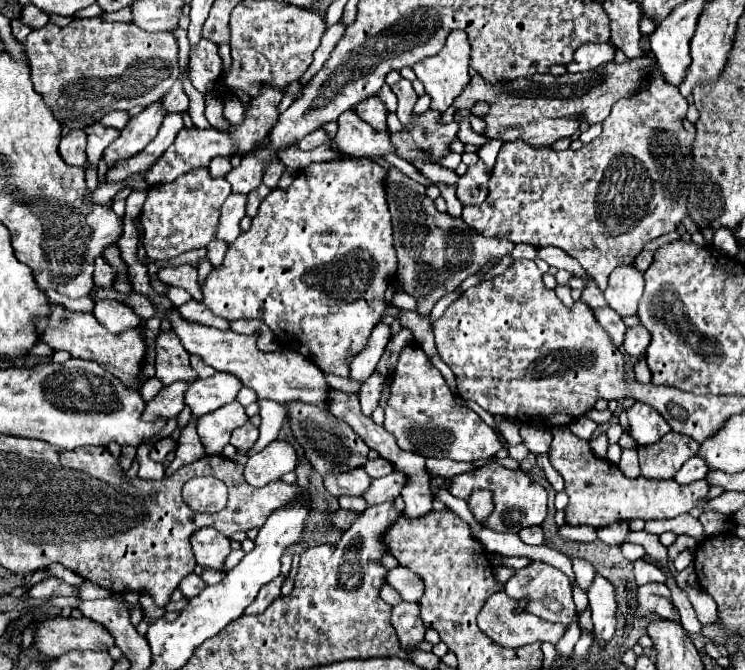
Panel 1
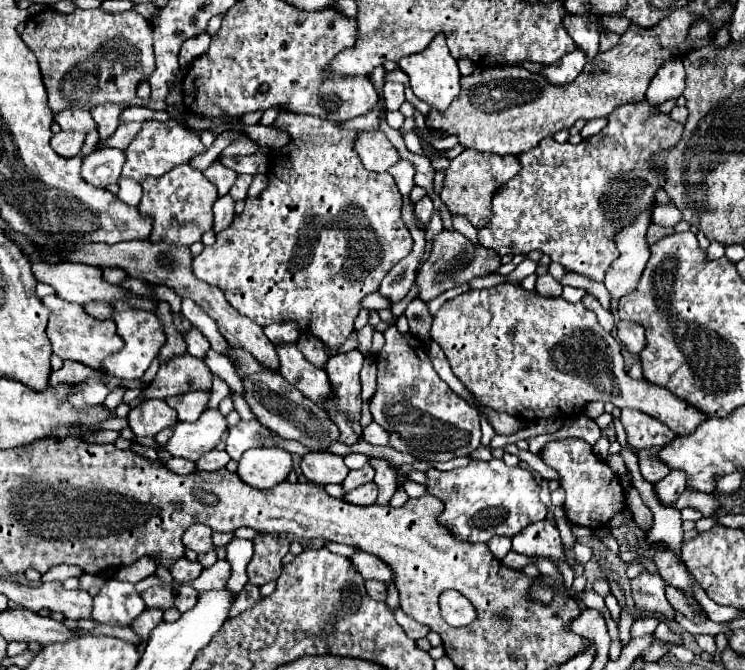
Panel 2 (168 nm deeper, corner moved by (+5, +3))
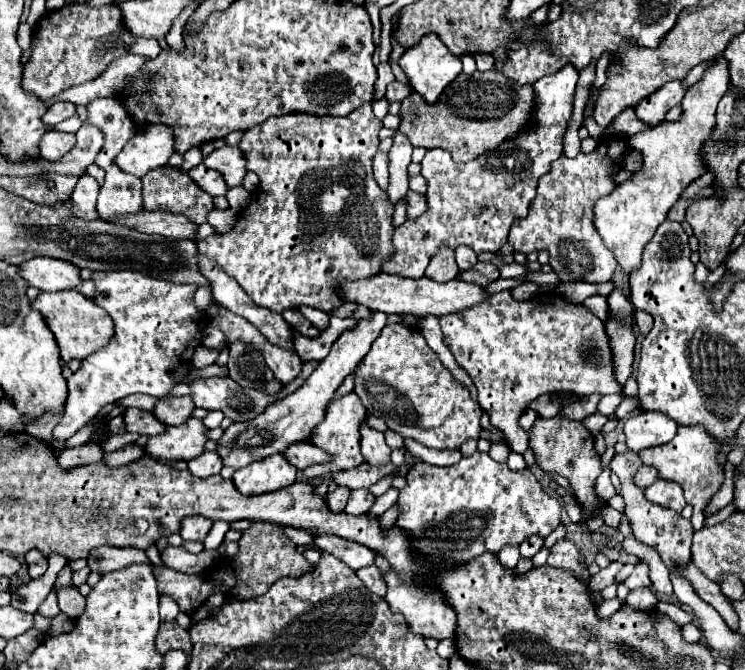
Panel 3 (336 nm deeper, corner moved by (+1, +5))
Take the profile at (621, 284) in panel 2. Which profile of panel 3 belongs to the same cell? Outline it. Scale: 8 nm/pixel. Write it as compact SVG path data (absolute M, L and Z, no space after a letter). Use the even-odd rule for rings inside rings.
M719 58L711 68L707 68L703 78L687 90L681 102L681 120L663 122L629 138L629 146L643 154L643 168L595 204L595 228L601 234L605 246L615 254L625 276L641 266L641 256L649 238L653 238L657 226L665 222L669 208L677 202L685 186L705 174L699 152L703 140L715 126L717 102L723 98L729 86L729 68L725 64L725 58Z

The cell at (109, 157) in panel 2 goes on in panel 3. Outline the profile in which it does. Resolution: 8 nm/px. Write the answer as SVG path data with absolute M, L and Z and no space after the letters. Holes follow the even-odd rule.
M83 174L73 190L73 212L77 214L77 218L81 220L95 220L97 218L97 212L95 212L95 200L97 200L97 194L99 194L99 182L89 176L89 174Z

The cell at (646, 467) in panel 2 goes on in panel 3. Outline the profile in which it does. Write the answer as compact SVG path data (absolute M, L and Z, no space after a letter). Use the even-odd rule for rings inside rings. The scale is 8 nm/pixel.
M641 466L639 472L637 472L637 476L635 476L635 484L643 486L643 488L651 486L655 480L657 480L657 470L647 468L647 466Z

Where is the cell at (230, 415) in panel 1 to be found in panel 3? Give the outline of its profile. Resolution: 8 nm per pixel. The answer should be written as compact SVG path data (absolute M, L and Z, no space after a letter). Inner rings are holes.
M191 418L181 426L167 426L167 430L159 436L149 438L145 452L155 456L157 460L193 460L203 454L207 442L207 428L203 420Z

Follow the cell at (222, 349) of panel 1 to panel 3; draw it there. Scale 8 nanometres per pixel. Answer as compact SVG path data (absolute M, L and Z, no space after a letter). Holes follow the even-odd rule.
M33 258L29 262L23 262L19 268L27 284L43 292L75 290L83 282L77 266L53 258Z

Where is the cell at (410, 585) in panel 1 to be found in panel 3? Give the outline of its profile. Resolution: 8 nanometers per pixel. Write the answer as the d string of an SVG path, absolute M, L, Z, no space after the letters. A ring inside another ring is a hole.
M315 534L315 544L323 550L333 554L335 558L339 558L341 562L345 562L349 568L359 570L361 566L371 566L377 558L377 554L361 544L343 540L343 538L335 538L331 534Z

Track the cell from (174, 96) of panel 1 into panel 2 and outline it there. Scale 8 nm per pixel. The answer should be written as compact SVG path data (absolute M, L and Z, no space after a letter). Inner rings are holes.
M131 122L131 124L121 124L115 134L107 140L99 140L95 144L95 150L103 150L103 148L119 148L119 150L125 150L129 146L129 142L133 140L135 132L139 132L141 128L141 122Z

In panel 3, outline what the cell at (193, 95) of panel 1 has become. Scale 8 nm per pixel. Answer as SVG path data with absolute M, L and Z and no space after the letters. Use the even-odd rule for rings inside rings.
M223 146L219 150L213 150L203 158L203 164L207 168L213 168L223 174L229 188L241 186L245 178L245 154L241 154L239 146Z

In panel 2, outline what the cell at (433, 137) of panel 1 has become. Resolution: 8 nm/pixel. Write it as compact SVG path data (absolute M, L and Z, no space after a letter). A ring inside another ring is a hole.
M385 82L383 86L383 96L385 96L385 106L389 112L399 110L399 106L405 100L405 92L403 92L403 84L395 84L395 82Z

